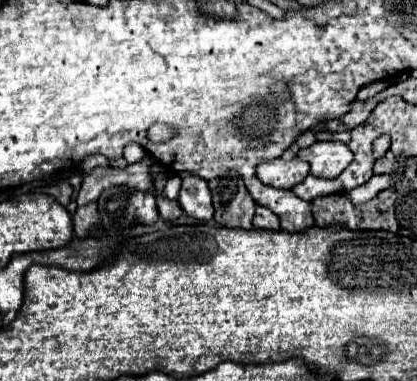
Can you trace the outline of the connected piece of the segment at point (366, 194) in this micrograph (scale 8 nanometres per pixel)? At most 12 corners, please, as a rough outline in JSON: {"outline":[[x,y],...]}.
{"outline":[[373,175],[347,191],[353,203],[373,199],[391,185],[393,175]]}

